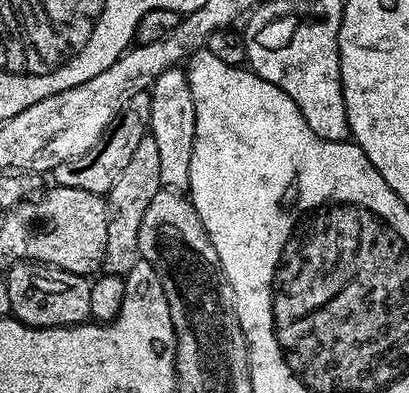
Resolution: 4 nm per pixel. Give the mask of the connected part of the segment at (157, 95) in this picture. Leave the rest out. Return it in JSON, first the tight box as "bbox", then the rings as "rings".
{"bbox":[150,67,196,191],"rings":[[[180,67],[162,71],[162,75],[158,75],[150,92],[152,95],[150,135],[158,146],[160,173],[162,174],[161,186],[177,191],[187,190],[190,179],[190,159],[196,138],[196,108],[187,72]]]}

